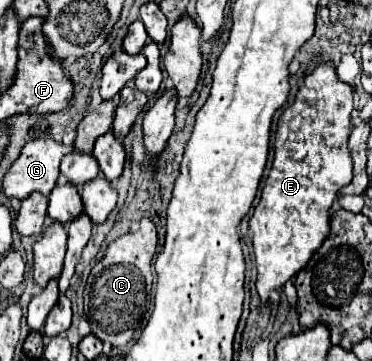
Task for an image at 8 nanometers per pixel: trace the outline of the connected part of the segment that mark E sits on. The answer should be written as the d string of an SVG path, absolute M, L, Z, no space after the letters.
M323 62L305 76L293 106L279 118L273 166L249 220L261 302L269 300L271 290L279 290L291 280L327 238L329 208L337 192L353 178L353 160L347 148L353 106L351 86L337 78L331 62Z

